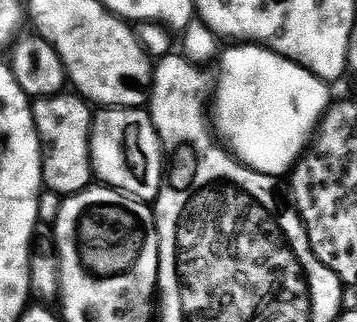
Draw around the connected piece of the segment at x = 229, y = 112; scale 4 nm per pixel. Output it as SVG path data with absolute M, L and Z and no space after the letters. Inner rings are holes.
M258 44L225 48L220 56L220 81L214 84L215 131L240 163L267 176L283 177L304 155L329 110L329 85L310 70Z

